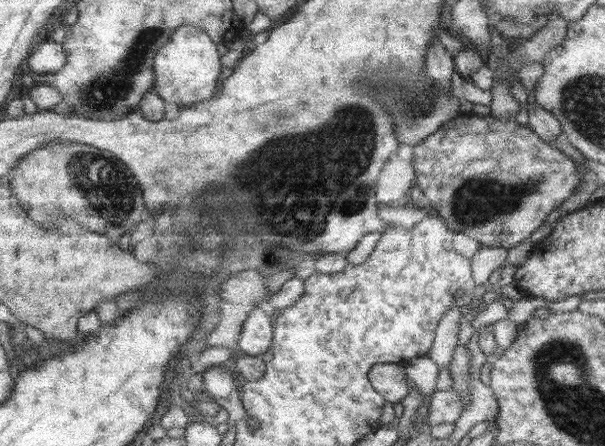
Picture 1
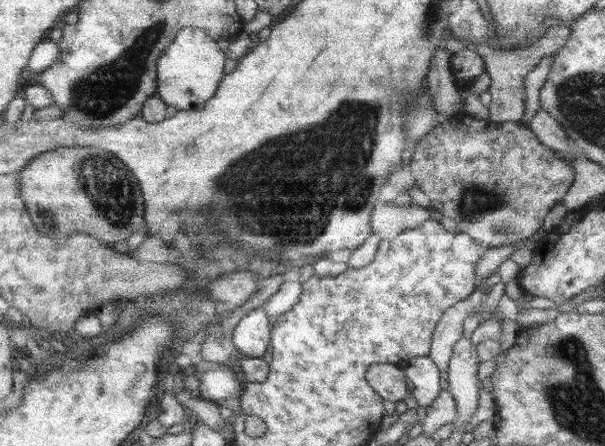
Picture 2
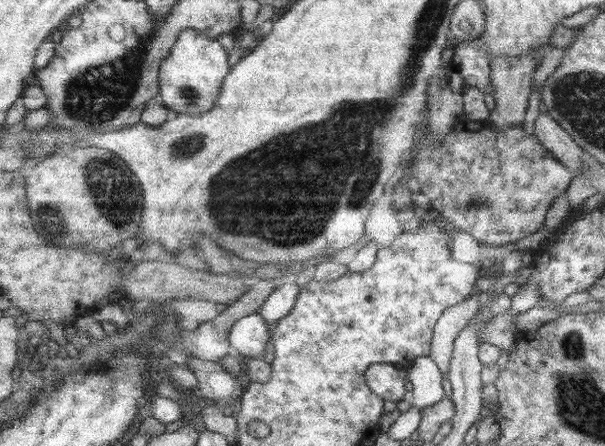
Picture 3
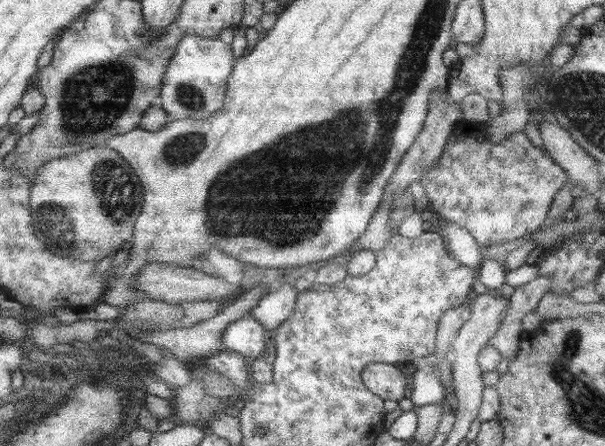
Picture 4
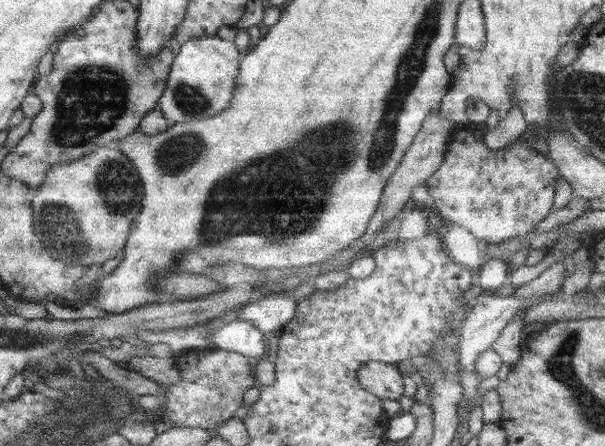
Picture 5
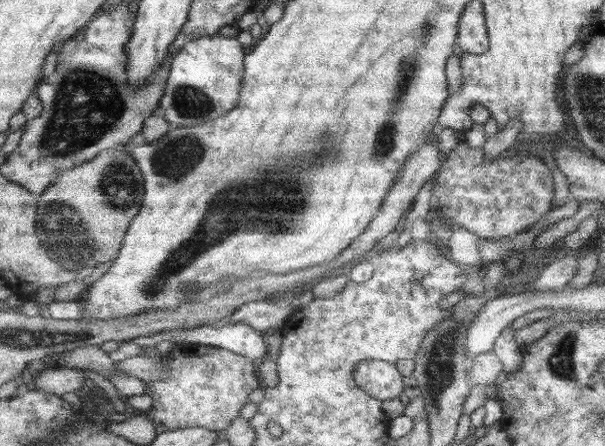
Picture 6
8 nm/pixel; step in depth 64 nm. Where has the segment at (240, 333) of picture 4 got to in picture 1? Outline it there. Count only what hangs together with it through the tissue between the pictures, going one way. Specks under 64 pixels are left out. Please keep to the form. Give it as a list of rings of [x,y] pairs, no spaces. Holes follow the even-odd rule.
[[[255,306],[243,322],[241,338],[237,345],[250,356],[262,356],[271,348],[273,337],[273,314],[264,306]]]

